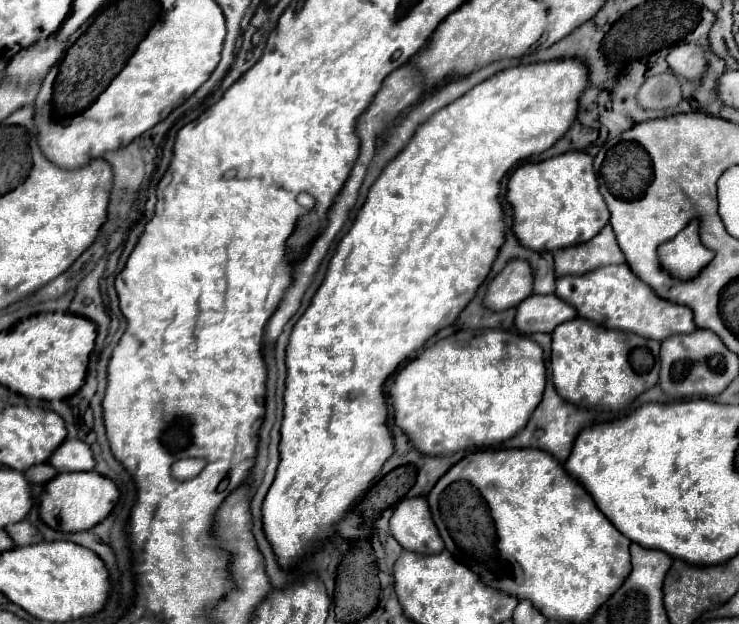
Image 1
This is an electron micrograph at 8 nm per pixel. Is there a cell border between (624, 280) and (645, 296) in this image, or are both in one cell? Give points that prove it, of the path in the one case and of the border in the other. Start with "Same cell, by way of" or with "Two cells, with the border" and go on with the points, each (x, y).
Same cell, by way of (631, 292)

